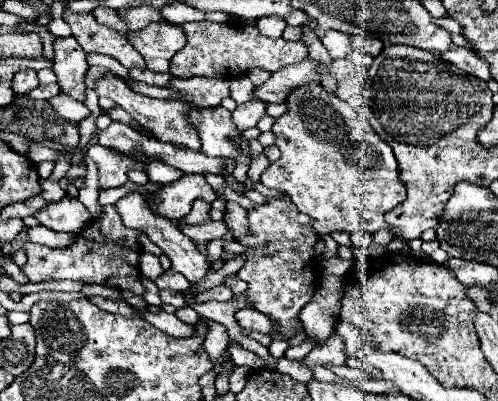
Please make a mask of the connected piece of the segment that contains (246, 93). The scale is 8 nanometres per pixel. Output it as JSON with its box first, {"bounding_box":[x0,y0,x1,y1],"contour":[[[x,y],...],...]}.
{"bounding_box":[231,76,253,104],"contour":[[[237,76],[231,80],[231,98],[237,102],[237,104],[245,104],[249,100],[253,100],[253,82],[249,80],[249,76]]]}

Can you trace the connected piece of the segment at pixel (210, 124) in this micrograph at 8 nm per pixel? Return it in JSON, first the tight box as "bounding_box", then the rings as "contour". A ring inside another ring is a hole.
{"bounding_box":[187,106,249,158],"contour":[[[222,106],[192,109],[187,120],[197,128],[197,134],[203,144],[203,154],[207,156],[225,156],[237,158],[239,154],[249,154],[249,142],[243,134],[239,134],[231,120],[231,112]]]}

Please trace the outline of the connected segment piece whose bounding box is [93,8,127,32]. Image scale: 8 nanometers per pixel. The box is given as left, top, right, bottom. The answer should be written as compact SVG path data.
M97 8L93 14L95 14L97 22L101 22L101 24L105 24L109 28L115 28L119 32L125 32L127 30L127 24L123 20L119 20L117 12L111 10L111 8Z

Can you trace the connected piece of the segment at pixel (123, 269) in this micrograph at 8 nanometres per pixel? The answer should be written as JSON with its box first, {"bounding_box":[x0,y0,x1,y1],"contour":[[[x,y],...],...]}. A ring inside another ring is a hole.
{"bounding_box":[21,206,143,296],"contour":[[[105,206],[101,218],[93,220],[87,228],[77,234],[77,240],[69,248],[47,248],[41,244],[27,242],[23,250],[27,252],[27,264],[21,272],[29,278],[29,282],[43,280],[77,280],[85,284],[105,284],[117,290],[133,290],[137,296],[143,294],[143,286],[139,282],[139,256],[141,246],[137,242],[139,232],[125,228],[117,214],[115,206]]]}

